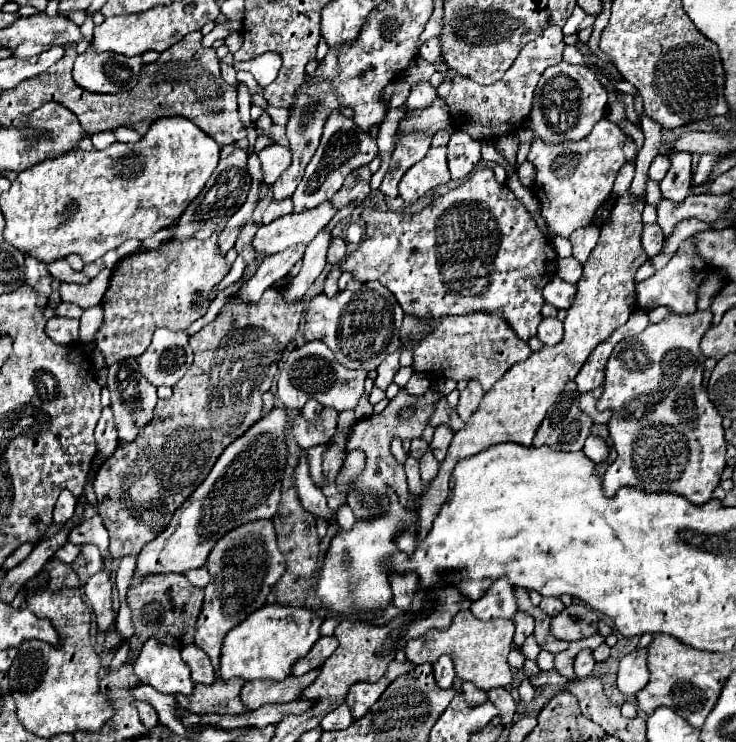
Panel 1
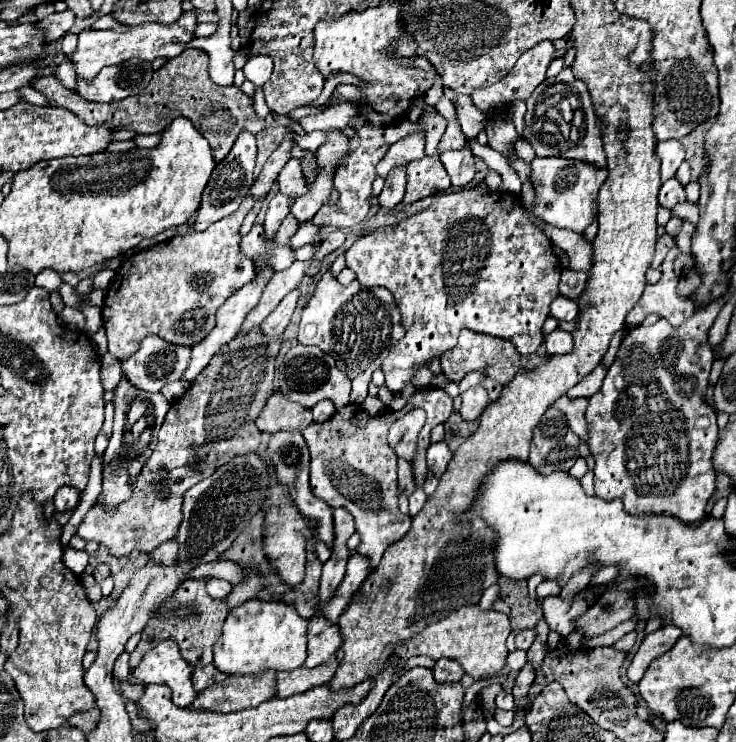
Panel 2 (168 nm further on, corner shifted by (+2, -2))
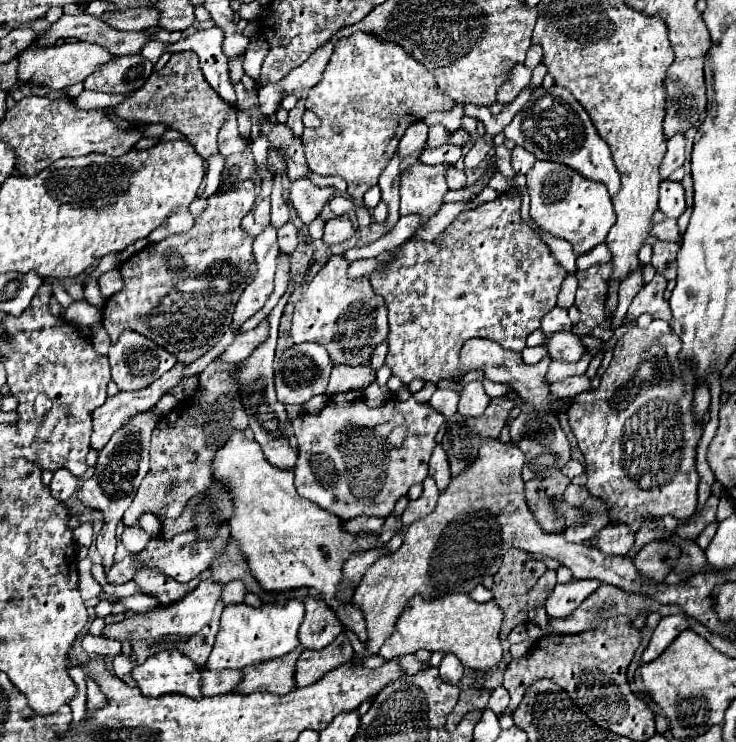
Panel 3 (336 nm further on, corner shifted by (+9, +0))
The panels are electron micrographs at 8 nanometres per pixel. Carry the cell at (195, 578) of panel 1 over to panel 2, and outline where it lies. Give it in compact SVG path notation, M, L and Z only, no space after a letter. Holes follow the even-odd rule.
M212 578L212 580L208 580L206 590L208 590L208 594L210 594L212 598L224 600L224 598L232 592L232 584L226 582L226 580L216 580L216 578Z

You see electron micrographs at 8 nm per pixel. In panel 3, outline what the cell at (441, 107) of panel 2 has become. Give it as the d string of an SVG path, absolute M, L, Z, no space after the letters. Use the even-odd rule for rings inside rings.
M431 126L429 128L429 142L427 142L427 146L443 146L443 144L447 144L449 140L451 140L451 136L449 134L453 134L451 130L447 130L445 126Z

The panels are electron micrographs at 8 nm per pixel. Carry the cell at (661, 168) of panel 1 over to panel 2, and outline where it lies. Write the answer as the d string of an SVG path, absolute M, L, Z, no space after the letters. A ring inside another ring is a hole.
M678 140L658 144L658 156L662 160L662 180L670 180L676 176L678 166L684 162L684 154L684 146Z

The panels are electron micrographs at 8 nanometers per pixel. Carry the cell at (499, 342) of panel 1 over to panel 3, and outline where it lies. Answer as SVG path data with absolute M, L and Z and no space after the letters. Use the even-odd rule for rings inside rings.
M471 338L463 344L461 352L459 352L459 370L463 372L471 372L471 370L481 370L485 372L485 378L493 380L493 382L501 382L501 384L509 384L513 386L513 390L519 394L519 398L523 400L523 404L531 404L535 410L545 410L545 412L553 412L559 414L561 402L567 400L559 400L559 398L551 398L549 392L549 382L545 380L547 376L547 368L549 368L551 358L545 356L541 362L537 364L525 364L521 354L509 354L509 364L507 364L507 352L497 346L497 342L493 340L485 340L485 338Z

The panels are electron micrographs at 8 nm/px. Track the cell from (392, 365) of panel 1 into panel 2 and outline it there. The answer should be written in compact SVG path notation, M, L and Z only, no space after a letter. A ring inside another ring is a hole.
M464 188L460 192L452 192L452 194L444 194L440 196L428 210L408 218L408 220L402 220L400 224L396 226L386 226L386 228L380 228L372 234L366 234L362 238L358 238L346 252L346 266L356 274L356 280L360 284L364 284L366 288L374 288L374 286L382 286L386 290L392 292L392 296L396 298L396 306L398 306L398 312L402 316L402 328L406 330L404 338L398 340L392 348L390 348L390 354L388 358L384 358L382 362L382 370L384 370L384 376L386 376L386 386L398 394L402 388L406 388L410 382L412 382L412 376L416 374L416 370L420 366L426 366L432 358L440 358L446 350L454 348L456 342L458 342L458 334L460 334L460 328L468 328L472 332L482 332L482 334L488 334L488 336L496 336L496 338L504 338L504 340L510 340L516 350L520 354L534 354L536 348L544 342L542 338L542 324L544 320L550 316L550 304L552 300L560 294L558 292L558 282L560 282L560 272L562 272L562 266L560 266L560 260L556 258L554 250L552 250L552 242L546 238L546 234L536 228L524 214L524 206L522 206L522 200L520 196L516 194L508 194L508 192L490 192L490 190L476 190L476 188Z

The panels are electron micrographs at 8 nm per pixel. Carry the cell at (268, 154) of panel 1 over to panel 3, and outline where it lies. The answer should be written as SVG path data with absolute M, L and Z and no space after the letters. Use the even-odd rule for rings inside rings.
M299 178L289 184L289 200L299 210L297 214L303 220L303 224L311 224L319 216L323 204L333 194L335 194L335 188L313 186L307 178Z

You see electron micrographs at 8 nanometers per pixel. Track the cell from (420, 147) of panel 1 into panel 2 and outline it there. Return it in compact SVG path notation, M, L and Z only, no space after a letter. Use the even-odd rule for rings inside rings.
M406 166L396 168L388 174L384 190L378 196L380 206L386 210L392 210L396 204L400 204L404 198L404 186L406 186Z

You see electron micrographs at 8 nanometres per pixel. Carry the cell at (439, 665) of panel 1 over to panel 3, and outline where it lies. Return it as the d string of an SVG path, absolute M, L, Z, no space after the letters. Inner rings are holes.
M445 654L445 658L441 660L441 666L439 666L439 676L447 684L459 684L459 680L463 676L463 666L455 654Z

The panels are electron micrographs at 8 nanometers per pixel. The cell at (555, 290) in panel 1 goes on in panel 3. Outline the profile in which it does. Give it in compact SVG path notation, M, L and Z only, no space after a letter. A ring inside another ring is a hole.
M555 306L553 310L549 310L543 318L541 318L541 330L545 332L545 336L551 336L557 330L571 330L571 320L567 316L565 308Z

